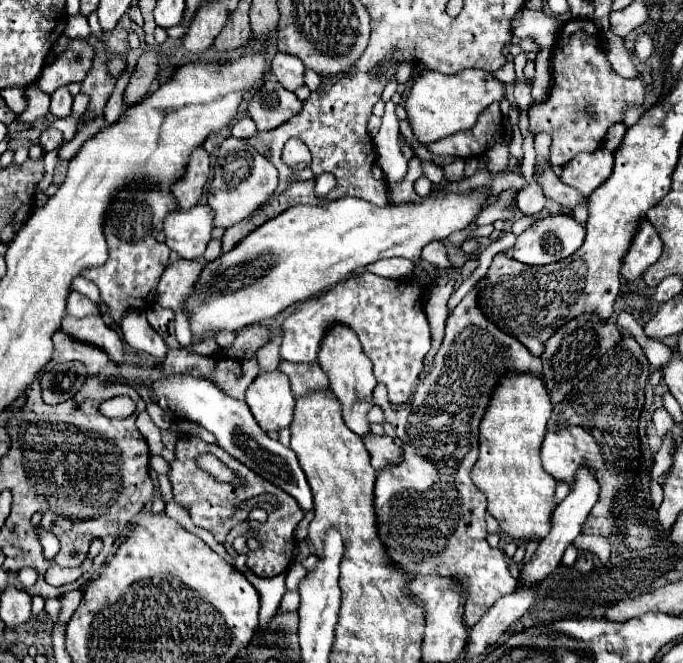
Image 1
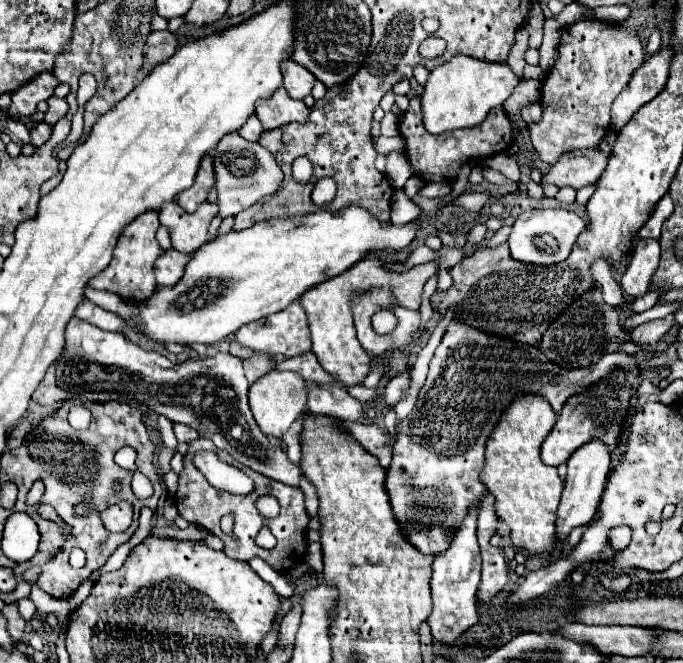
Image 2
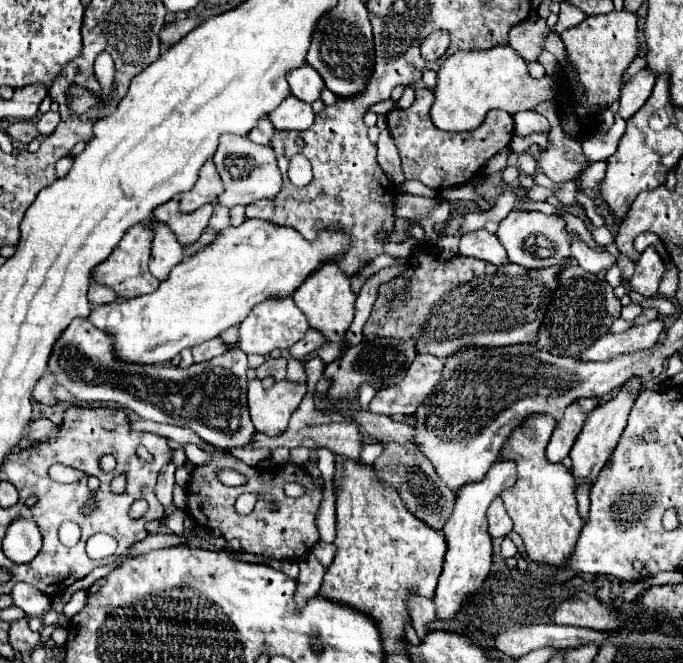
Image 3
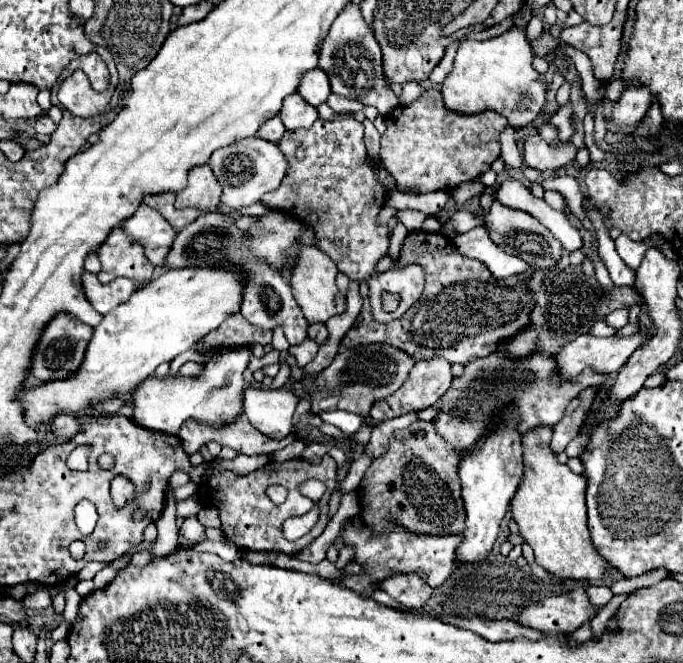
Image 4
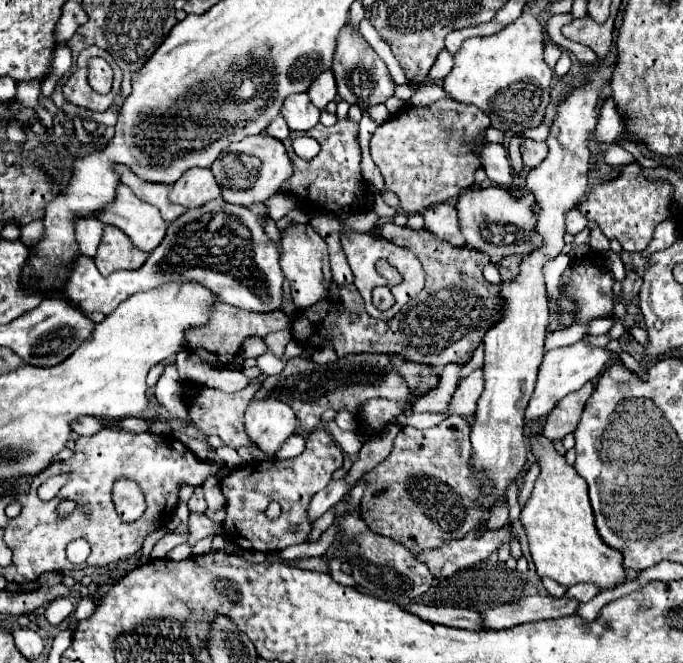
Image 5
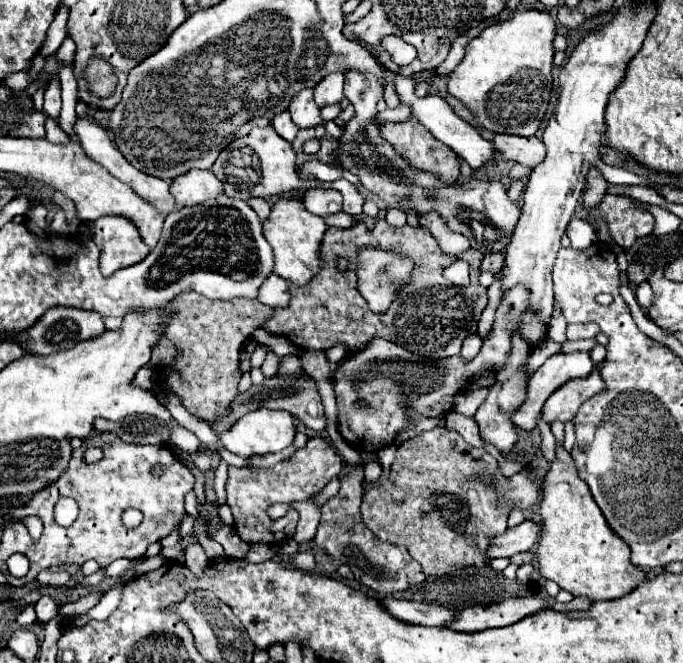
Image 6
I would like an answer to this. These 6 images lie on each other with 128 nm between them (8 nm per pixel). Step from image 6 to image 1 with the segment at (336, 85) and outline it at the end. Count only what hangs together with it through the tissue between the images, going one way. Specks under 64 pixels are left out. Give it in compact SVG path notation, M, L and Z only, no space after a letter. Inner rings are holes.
M276 52L274 60L272 60L272 72L276 76L276 80L286 88L286 90L296 90L298 86L304 84L304 64L300 58L292 56L292 54L282 54Z

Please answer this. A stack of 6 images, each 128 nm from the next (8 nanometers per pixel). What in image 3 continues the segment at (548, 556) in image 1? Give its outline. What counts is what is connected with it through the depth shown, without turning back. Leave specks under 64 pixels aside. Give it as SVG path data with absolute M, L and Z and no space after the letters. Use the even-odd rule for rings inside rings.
M632 380L630 386L622 386L622 390L606 404L600 404L592 416L586 420L580 436L576 438L576 444L572 446L570 450L570 458L572 458L572 476L574 476L574 482L576 482L576 488L582 486L582 484L588 484L592 486L600 474L600 470L608 464L618 440L620 440L620 434L624 432L626 428L626 420L628 420L628 412L638 396L638 390L640 390L640 380Z

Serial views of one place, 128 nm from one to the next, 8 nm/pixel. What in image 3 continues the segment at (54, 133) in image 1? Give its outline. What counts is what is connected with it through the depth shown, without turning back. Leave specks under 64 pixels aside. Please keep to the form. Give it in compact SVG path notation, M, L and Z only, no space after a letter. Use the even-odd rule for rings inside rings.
M14 122L14 124L10 124L8 134L10 134L14 140L22 142L22 144L28 144L28 142L32 142L32 140L36 140L36 138L42 136L32 122Z

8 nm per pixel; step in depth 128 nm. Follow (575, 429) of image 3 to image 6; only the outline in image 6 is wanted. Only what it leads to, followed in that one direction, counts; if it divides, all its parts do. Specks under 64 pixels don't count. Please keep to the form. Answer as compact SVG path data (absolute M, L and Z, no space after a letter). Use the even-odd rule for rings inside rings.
M594 370L588 380L572 380L572 384L564 384L564 388L558 388L556 394L552 394L542 410L542 420L546 424L552 422L570 422L574 420L578 408L584 400L592 398L604 390L604 382L600 378L600 372Z

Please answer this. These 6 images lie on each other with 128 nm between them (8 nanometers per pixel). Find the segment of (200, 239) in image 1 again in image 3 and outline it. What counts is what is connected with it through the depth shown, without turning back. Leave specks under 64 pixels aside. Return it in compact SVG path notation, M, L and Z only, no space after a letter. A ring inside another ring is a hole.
M170 200L168 204L162 204L160 208L156 208L154 214L176 234L182 246L190 246L198 242L204 228L208 226L208 220L212 216L212 204L206 204L204 208L198 208L192 214L184 214L178 210L178 200Z

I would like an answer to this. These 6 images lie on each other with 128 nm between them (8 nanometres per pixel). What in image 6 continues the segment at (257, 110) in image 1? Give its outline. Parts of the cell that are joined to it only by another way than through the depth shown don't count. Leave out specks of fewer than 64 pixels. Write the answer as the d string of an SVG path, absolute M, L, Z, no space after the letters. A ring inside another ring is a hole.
M302 90L298 92L290 106L288 106L288 112L292 116L292 122L298 126L298 128L314 128L322 122L320 118L320 108L316 106L314 98L312 98L312 90Z

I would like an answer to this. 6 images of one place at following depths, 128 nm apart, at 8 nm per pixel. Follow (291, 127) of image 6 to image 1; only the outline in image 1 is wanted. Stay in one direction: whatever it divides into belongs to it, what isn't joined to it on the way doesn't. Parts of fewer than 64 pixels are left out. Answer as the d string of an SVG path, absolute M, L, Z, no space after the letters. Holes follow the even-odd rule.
M242 116L240 120L236 120L234 122L234 126L232 126L232 136L234 138L250 138L252 134L256 134L256 126L254 126L254 122L252 122L252 118L250 116Z

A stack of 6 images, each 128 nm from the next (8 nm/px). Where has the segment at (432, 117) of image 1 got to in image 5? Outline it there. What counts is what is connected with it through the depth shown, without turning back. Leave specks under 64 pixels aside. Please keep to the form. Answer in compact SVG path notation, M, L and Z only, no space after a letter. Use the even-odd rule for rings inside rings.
M522 14L518 20L514 20L514 24L506 26L504 30L492 36L464 40L462 48L454 56L454 68L444 78L442 88L452 100L474 104L482 112L488 112L488 116L492 116L492 126L498 130L506 130L506 136L512 138L514 134L526 128L534 128L542 122L550 96L550 80L552 80L552 70L544 62L544 30L532 14Z

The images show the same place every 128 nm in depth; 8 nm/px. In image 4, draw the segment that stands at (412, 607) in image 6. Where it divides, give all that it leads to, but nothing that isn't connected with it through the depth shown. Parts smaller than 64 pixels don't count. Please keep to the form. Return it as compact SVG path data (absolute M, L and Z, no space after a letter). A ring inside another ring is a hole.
M442 616L440 620L446 624L464 628L464 630L472 630L490 642L504 642L504 640L514 640L514 638L542 640L546 636L544 632L526 628L520 622L512 622L512 620L482 620L482 618L466 620L466 618L452 618L452 616Z

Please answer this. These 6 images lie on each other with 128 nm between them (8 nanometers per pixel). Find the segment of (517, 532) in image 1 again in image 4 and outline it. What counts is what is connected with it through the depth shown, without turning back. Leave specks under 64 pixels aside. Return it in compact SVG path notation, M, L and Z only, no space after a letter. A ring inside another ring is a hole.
M552 426L532 428L522 434L524 476L510 500L512 520L520 528L520 536L532 546L536 564L560 578L598 580L604 578L608 564L600 560L592 548L586 528L586 478L574 474L566 464L560 464L550 450Z

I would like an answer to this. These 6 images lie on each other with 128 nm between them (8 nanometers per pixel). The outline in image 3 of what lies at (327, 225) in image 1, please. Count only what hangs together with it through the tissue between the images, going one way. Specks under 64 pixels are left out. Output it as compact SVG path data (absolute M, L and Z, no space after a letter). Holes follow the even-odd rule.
M246 220L238 228L228 226L220 230L214 242L182 260L168 280L160 282L156 292L94 306L88 320L114 338L120 360L162 364L180 354L180 350L212 340L230 326L240 324L260 302L292 296L312 272L326 262L334 262L336 256L344 256L348 248L350 238L340 228L324 228L314 242L308 242L292 226Z

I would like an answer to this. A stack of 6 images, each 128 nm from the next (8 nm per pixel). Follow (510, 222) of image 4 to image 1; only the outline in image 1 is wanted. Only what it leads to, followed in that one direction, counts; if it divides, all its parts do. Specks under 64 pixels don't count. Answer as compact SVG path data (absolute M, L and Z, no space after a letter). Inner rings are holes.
M564 214L562 216L546 216L518 236L516 246L512 248L512 258L522 264L528 264L528 266L554 264L554 262L564 260L570 254L574 254L582 246L584 236L586 236L584 226L580 226L572 216L564 216Z

